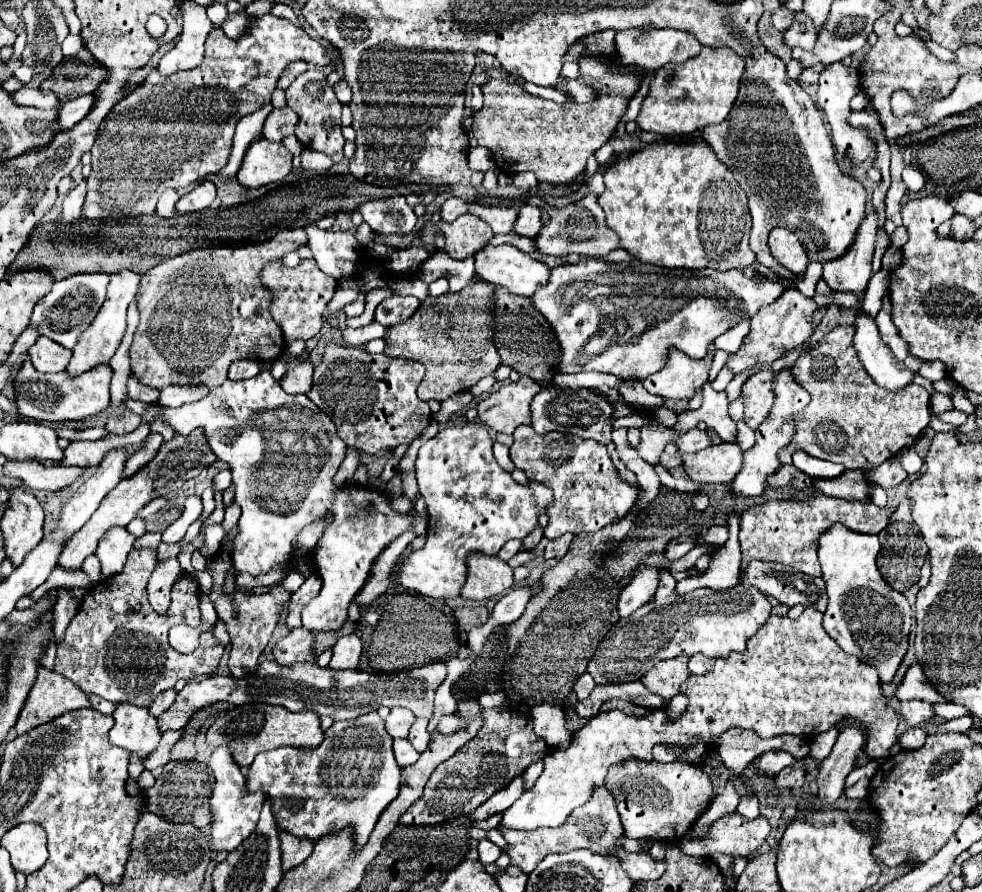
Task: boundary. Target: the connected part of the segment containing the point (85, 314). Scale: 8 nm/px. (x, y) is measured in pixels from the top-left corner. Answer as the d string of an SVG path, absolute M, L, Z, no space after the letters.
M89 273L89 275L73 275L63 281L55 281L51 291L37 301L29 327L35 327L41 335L53 339L65 349L73 349L81 337L81 333L91 325L99 307L105 301L105 291L109 283L109 273Z

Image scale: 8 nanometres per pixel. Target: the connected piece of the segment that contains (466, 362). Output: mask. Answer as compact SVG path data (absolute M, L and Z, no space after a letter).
M465 291L427 297L411 319L389 327L385 335L385 353L391 357L421 361L427 371L421 387L417 389L417 397L421 401L443 401L459 391L471 389L481 377L489 375L501 365L493 343L493 317L493 309L475 307Z

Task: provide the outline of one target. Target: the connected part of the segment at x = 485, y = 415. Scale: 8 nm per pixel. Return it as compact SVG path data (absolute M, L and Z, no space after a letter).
M527 375L489 393L477 405L479 419L497 433L513 433L521 423L531 423L531 399L541 391L541 385Z

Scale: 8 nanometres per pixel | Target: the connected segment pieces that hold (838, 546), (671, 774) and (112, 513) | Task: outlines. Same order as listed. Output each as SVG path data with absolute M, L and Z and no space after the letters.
M841 523L831 525L819 535L817 553L829 595L823 627L847 653L879 671L881 681L891 681L907 651L911 607L903 593L891 589L877 571L875 559L881 549L879 537L857 533Z
M627 759L623 763L615 763L615 767L609 767L605 777L605 789L615 797L621 825L625 835L631 839L681 839L693 821L707 809L713 797L713 787L707 773L685 761L657 763L645 759Z
M201 429L191 431L187 437L175 433L175 437L171 441L165 441L161 445L161 449L157 451L157 455L145 467L141 467L135 475L123 479L113 491L107 493L107 497L101 501L101 505L91 515L91 519L69 539L69 543L65 545L61 557L59 557L59 565L65 569L79 569L83 559L87 555L95 553L97 543L107 529L111 529L115 525L125 527L139 513L139 509L145 507L149 501L153 501L157 497L175 501L177 497L191 495L195 491L193 489L195 479L201 475L201 471L209 469L215 461L217 461L217 457L213 455L213 451L205 439L205 433Z

